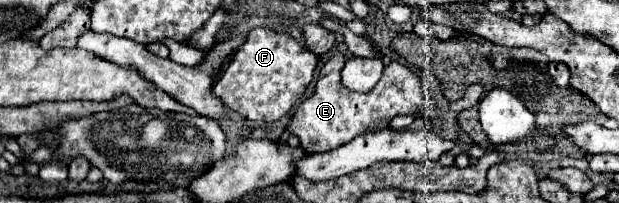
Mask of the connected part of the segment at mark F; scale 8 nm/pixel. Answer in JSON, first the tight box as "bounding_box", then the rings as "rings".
{"bounding_box":[217,27,318,122],"rings":[[[256,27],[249,32],[247,42],[233,54],[233,60],[229,62],[229,66],[221,72],[217,80],[217,94],[226,106],[239,112],[241,116],[249,120],[273,122],[285,116],[293,108],[293,104],[303,96],[305,88],[313,80],[313,72],[315,72],[318,61],[318,56],[299,44],[288,33],[266,27]]]}

